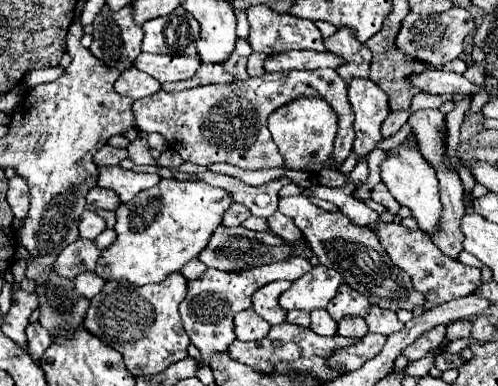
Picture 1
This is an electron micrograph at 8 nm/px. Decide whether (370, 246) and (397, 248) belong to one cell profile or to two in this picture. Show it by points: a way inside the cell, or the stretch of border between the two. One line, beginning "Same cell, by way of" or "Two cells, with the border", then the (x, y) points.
Two cells, with the border (375, 231), (380, 244), (382, 244), (388, 256), (390, 256), (390, 260), (408, 274), (414, 288), (424, 295), (425, 301)

